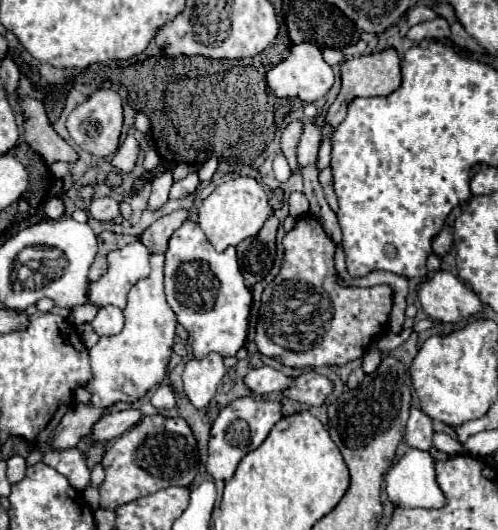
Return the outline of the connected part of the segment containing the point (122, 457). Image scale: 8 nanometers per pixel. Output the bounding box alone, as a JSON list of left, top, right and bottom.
[100,415,198,511]

